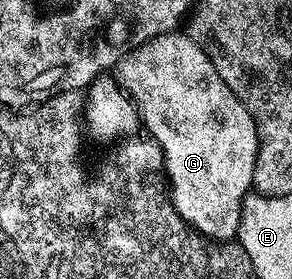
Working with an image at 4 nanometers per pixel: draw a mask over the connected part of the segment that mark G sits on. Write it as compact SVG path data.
M172 30L167 33L152 36L151 39L144 39L142 42L139 42L141 43L139 45L136 43L134 47L124 52L123 56L116 62L113 69L113 79L116 85L129 97L138 119L141 121L141 124L147 127L148 134L155 139L154 147L163 154L162 167L165 169L165 173L167 172L168 182L171 183L169 203L178 216L178 219L182 221L184 225L194 229L195 232L197 230L201 235L208 236L209 239L215 240L211 242L231 242L236 239L239 231L239 219L243 213L243 200L253 188L253 166L257 158L259 139L255 133L255 123L251 117L251 112L245 110L243 103L233 94L233 90L229 90L229 86L225 86L221 74L217 74L213 62L203 53L201 45L190 35L184 34L184 36L182 36L181 33L182 31Z

